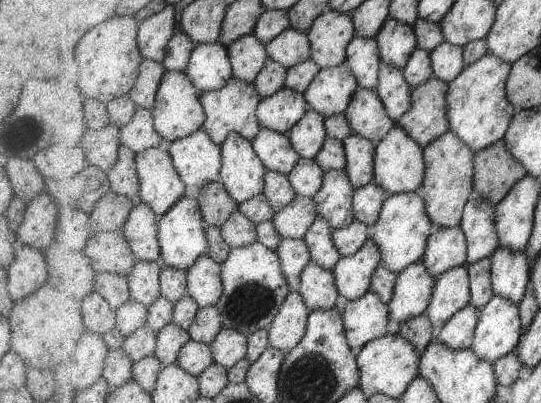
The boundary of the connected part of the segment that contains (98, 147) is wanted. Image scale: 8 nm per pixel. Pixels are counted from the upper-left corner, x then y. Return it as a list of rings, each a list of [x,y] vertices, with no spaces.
[[[114,123],[99,130],[88,129],[85,134],[79,134],[78,143],[85,148],[85,156],[90,164],[110,173],[118,163],[120,141],[120,127]]]

